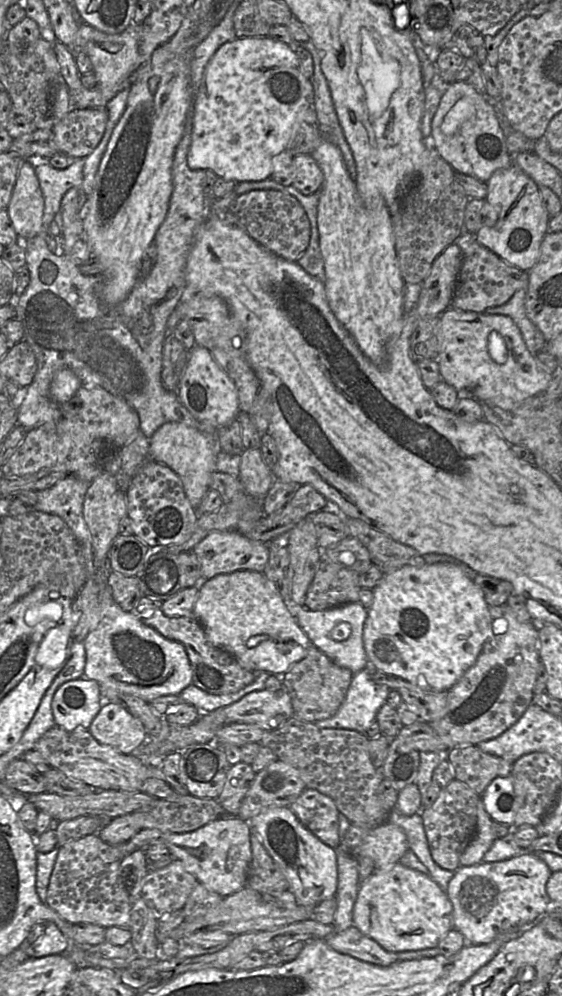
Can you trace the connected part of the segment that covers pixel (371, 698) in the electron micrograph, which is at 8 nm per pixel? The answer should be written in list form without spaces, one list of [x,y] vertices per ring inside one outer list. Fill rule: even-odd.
[[[364,668],[354,674],[338,711],[315,724],[322,729],[349,729],[365,735],[375,722],[377,712],[386,703],[389,691],[387,685],[374,682]]]

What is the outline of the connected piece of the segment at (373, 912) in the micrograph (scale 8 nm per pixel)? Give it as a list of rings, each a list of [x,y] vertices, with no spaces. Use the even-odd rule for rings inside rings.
[[[400,863],[376,870],[361,884],[353,909],[353,926],[389,952],[437,947],[454,928],[446,892],[428,875]]]

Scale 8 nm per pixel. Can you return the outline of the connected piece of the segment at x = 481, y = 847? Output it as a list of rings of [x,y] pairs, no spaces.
[[[480,797],[477,803],[476,830],[460,856],[460,866],[471,866],[483,862],[483,856],[495,840],[492,819],[486,812],[482,797]]]

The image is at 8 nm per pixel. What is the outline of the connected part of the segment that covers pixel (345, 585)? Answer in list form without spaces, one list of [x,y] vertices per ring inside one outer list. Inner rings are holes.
[[[321,556],[318,569],[307,590],[304,607],[322,611],[359,602],[359,573],[345,569]]]

